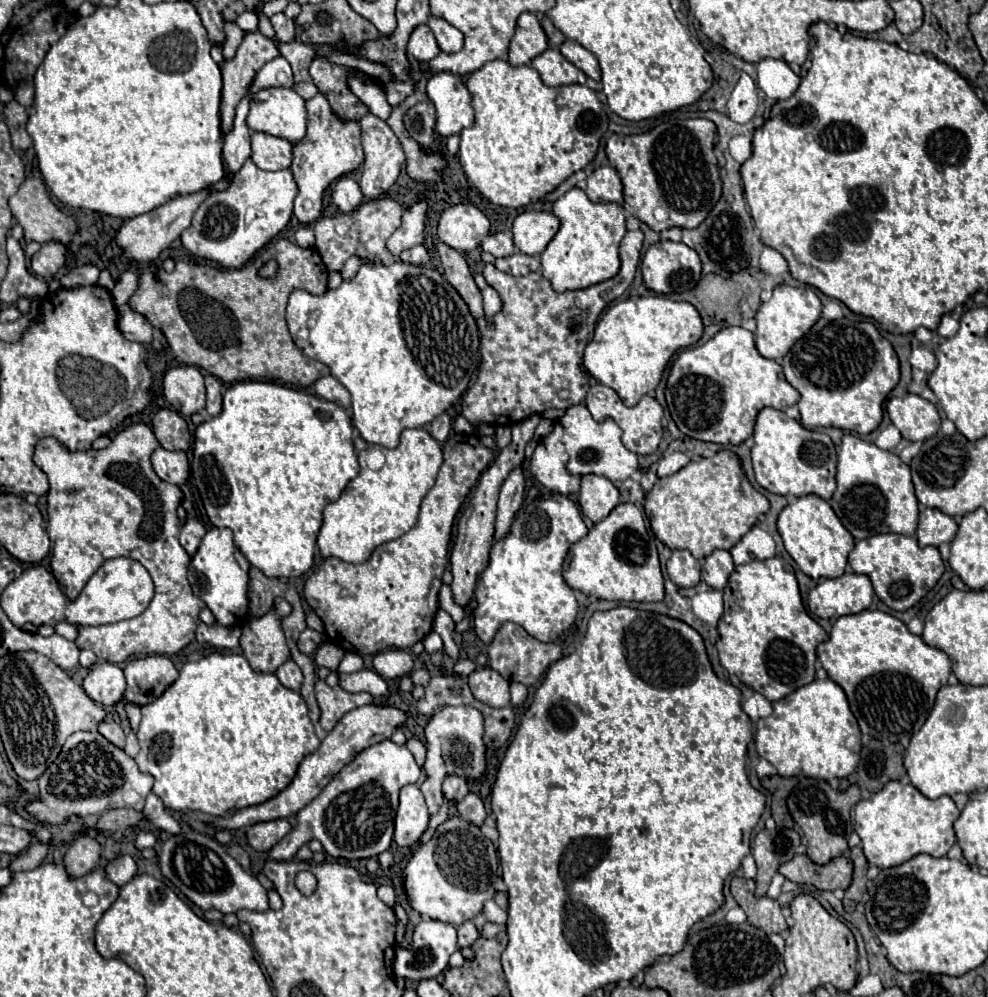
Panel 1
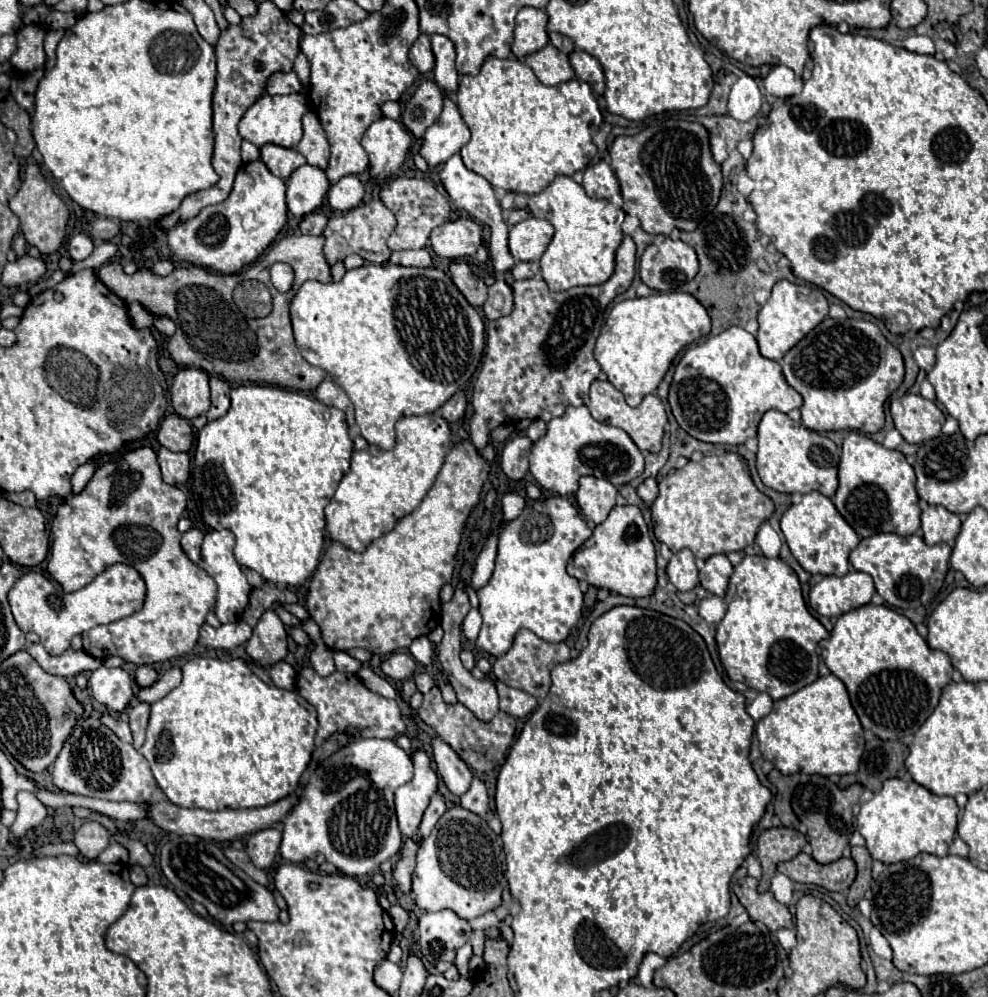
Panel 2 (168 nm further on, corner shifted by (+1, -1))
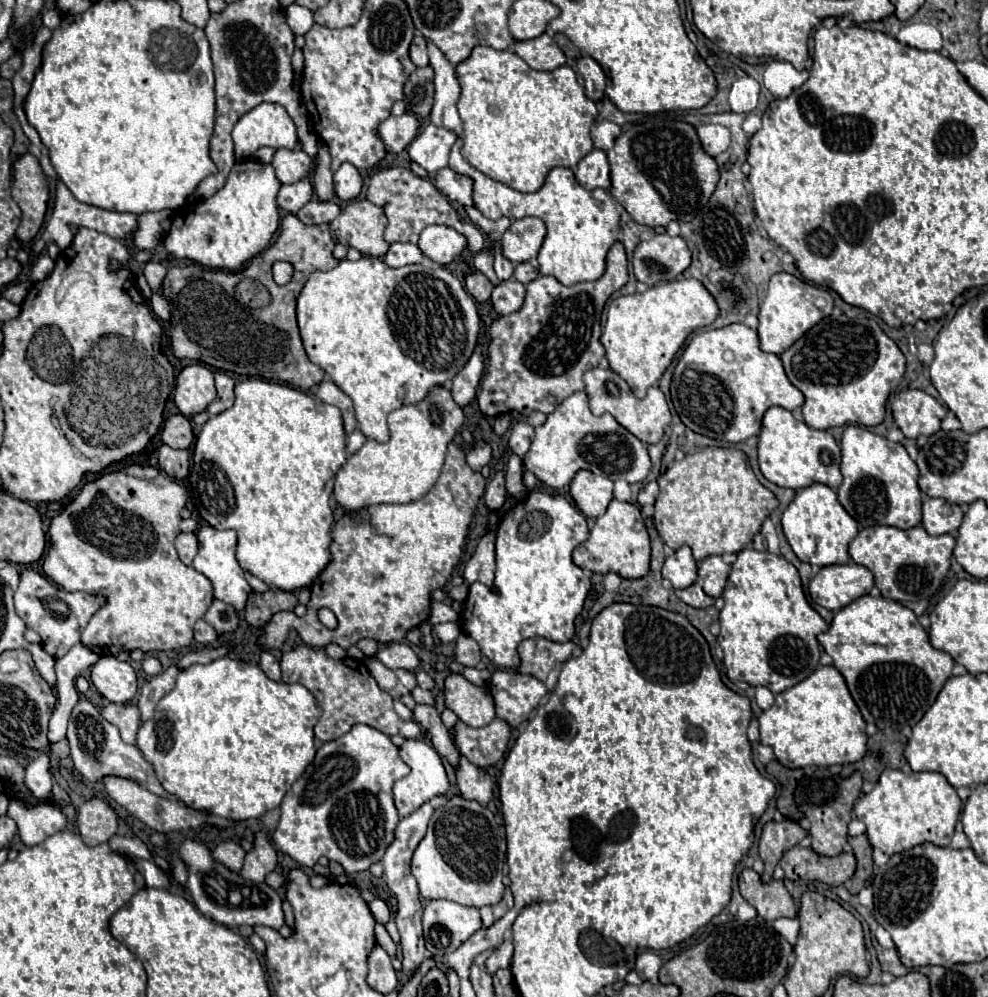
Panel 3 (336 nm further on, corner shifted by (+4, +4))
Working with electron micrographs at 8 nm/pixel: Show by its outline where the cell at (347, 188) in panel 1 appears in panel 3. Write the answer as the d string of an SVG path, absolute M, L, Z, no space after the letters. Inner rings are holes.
M344 162L336 172L334 172L334 192L340 200L348 202L354 200L362 190L362 178L358 174L358 170Z

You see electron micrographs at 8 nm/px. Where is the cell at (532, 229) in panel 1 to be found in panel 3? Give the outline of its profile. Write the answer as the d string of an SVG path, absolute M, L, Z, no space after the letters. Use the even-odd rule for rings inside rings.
M520 218L510 224L502 236L502 252L512 262L536 258L546 236L546 224L540 218Z

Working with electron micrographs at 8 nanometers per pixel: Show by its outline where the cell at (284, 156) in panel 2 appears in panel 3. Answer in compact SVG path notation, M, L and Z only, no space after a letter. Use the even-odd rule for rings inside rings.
M278 148L274 152L272 166L276 170L276 178L282 180L282 184L292 184L292 182L308 176L308 172L312 168L312 158L300 148L296 148L296 150Z

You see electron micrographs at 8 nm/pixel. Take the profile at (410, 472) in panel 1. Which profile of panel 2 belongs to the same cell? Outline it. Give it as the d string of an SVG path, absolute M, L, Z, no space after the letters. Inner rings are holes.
M441 413L401 417L395 423L397 445L391 451L367 447L355 451L333 499L325 507L327 531L353 551L363 551L373 539L385 535L395 523L423 501L451 447L451 429Z

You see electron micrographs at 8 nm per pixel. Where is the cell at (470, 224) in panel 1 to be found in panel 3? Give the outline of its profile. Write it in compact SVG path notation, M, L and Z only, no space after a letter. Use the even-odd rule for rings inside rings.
M434 224L424 228L418 246L424 252L424 256L432 258L434 262L450 264L468 246L468 240L450 226Z

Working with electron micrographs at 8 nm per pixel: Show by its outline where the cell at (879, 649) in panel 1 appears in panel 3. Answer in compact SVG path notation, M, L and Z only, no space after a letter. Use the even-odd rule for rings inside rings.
M870 594L854 600L834 614L834 620L826 632L818 636L818 642L826 650L826 654L834 660L832 666L844 676L848 690L858 704L866 722L876 724L880 730L902 730L904 726L914 726L924 712L934 704L942 684L950 678L954 660L950 654L936 650L930 646L926 630L920 626L918 618L906 606L872 598Z

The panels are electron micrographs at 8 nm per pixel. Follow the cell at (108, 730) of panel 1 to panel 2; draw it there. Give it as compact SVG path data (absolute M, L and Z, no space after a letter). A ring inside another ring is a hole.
M103 715L103 717L101 717L101 723L107 725L111 731L115 731L115 735L117 735L121 741L127 741L127 743L133 741L133 735L131 735L131 729L129 729L127 721L115 719L115 717L111 717L111 715Z

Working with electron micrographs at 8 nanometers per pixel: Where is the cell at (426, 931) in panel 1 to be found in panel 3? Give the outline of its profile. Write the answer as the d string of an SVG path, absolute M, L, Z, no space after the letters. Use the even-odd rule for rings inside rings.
M430 900L422 914L422 926L426 950L434 958L442 958L480 930L482 920L476 908L450 900Z

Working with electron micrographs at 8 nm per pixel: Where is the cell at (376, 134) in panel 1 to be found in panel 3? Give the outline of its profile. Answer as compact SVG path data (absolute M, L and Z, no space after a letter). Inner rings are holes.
M406 112L404 116L388 116L380 126L378 126L378 136L384 142L386 152L390 154L400 154L408 148L412 138L418 134L418 118Z

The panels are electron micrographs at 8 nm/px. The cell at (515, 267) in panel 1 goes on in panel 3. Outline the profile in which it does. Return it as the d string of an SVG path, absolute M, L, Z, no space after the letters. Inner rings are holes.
M522 262L522 264L516 264L516 270L514 270L514 278L516 278L518 282L522 282L522 284L528 284L530 280L534 280L534 278L538 278L538 276L540 276L538 268L536 268L536 266L532 266L530 262Z

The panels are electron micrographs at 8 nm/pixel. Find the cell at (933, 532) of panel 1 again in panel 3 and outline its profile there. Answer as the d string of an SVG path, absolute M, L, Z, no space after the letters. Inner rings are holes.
M928 498L922 506L922 526L930 536L956 534L962 522L962 508L944 498Z

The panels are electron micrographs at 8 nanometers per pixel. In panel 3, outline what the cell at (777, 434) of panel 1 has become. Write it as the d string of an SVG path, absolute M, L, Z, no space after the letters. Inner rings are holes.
M772 406L764 414L762 432L758 436L758 464L766 480L792 490L800 490L818 482L838 488L842 482L840 448L832 434L806 426L804 422L796 420L790 410L780 406Z

